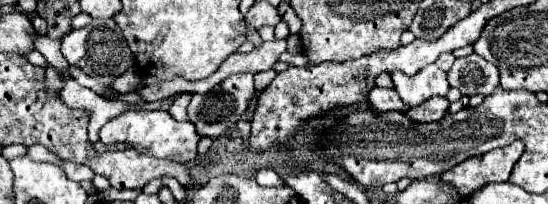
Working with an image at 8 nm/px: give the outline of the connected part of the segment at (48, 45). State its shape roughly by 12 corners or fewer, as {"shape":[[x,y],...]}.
{"shape":[[47,35],[35,41],[35,49],[47,63],[69,77],[67,61],[63,59],[59,39]]}

